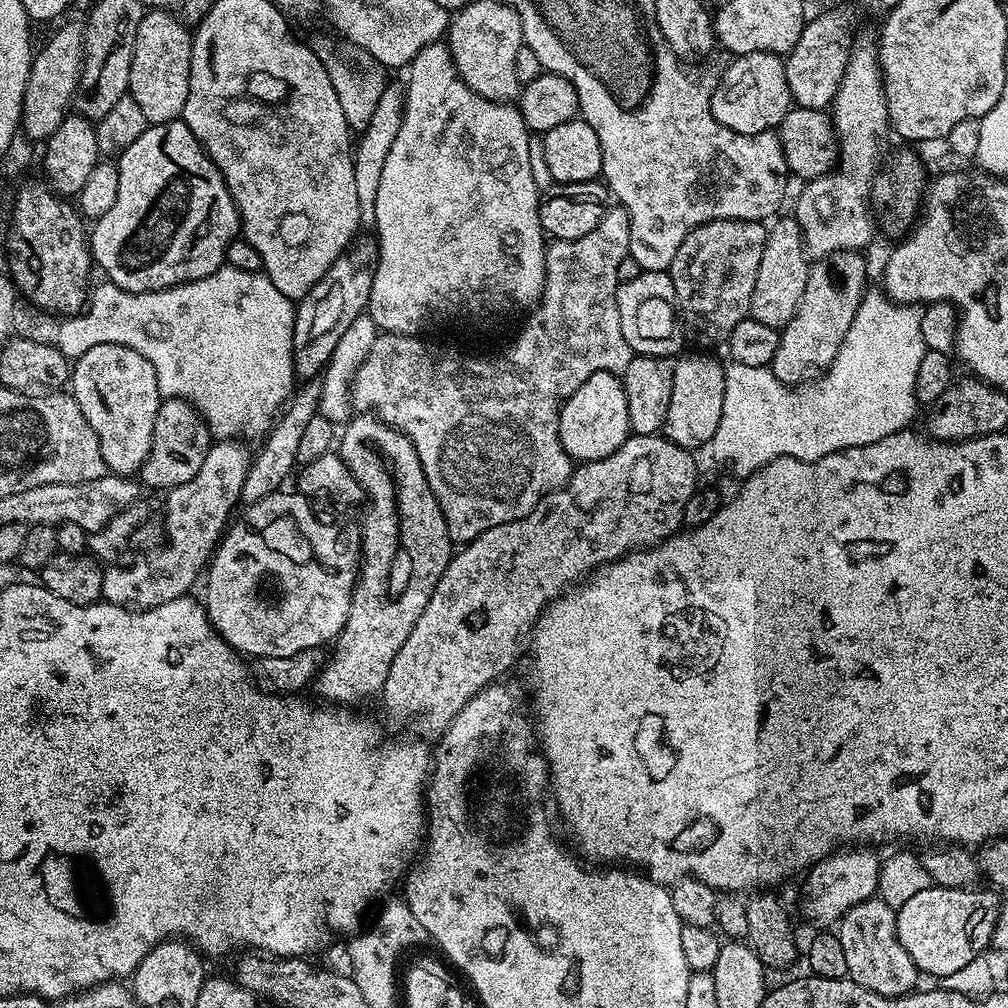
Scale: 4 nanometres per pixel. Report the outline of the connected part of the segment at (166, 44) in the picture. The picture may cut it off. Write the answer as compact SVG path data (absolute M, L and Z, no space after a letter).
M163 8L145 11L142 22L138 22L127 95L138 102L149 124L165 124L184 115L186 94L190 94L192 37L189 25L179 15Z

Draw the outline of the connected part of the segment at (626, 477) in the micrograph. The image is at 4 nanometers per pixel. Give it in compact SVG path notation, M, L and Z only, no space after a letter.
M632 434L609 457L581 463L573 471L568 482L549 492L547 496L543 496L538 502L538 506L534 506L534 510L530 510L530 514L526 514L514 522L494 526L483 532L478 538L474 538L463 545L453 555L452 561L448 563L442 574L442 578L438 578L438 586L434 586L434 594L430 594L430 602L426 602L426 610L422 610L418 622L414 622L414 630L410 630L410 638L406 638L406 642L402 642L402 650L398 650L398 654L394 654L394 662L390 662L390 674L386 674L386 682L382 689L385 714L394 723L405 724L406 727L413 728L414 731L421 732L424 736L428 735L430 731L436 732L435 734L442 734L450 726L450 722L458 714L458 710L462 710L462 706L466 706L466 702L471 696L478 694L489 684L499 681L503 677L500 676L503 672L510 671L519 662L520 655L524 652L524 640L526 644L536 621L540 619L544 609L552 601L557 600L562 593L567 592L569 588L579 584L581 580L595 572L601 564L611 564L612 561L628 555L629 552L647 550L653 544L660 544L661 541L667 540L668 537L681 531L686 502L690 501L691 496L698 489L696 460L692 456L695 455L689 449L676 445L674 441L668 440L664 434L655 436Z

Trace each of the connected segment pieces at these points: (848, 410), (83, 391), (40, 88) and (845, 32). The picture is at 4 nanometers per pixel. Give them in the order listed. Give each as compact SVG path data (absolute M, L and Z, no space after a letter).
M865 291L864 300L858 306L858 314L854 314L854 322L850 322L850 330L846 330L846 338L834 362L823 369L819 378L789 386L772 373L771 367L742 366L735 362L725 367L722 416L710 449L713 458L730 475L739 478L753 476L762 466L783 456L814 462L838 450L870 446L890 434L905 431L911 425L908 423L918 411L914 382L918 378L918 365L922 363L926 351L920 325L921 309L907 304L893 304L883 291L872 291Z
M90 346L71 365L70 394L98 434L105 469L118 476L135 477L152 449L154 418L158 418L162 403L154 366L130 346Z
M76 20L69 24L61 23L56 33L45 42L39 45L38 51L33 55L32 65L30 66L30 78L26 78L26 90L24 91L24 101L22 102L22 114L20 115L20 128L23 134L32 142L47 142L62 126L65 116L69 115L70 105L76 95L76 87L80 81L80 71L84 65L84 30L85 25Z
M824 12L805 23L798 42L784 58L787 85L797 107L823 111L831 105L845 77L855 44L852 20L846 12Z

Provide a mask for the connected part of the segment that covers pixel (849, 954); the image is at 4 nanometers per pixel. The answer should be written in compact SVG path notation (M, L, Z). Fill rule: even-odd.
M873 898L858 902L856 906L850 906L846 914L838 921L838 935L841 940L843 953L846 954L846 966L848 967L847 979L858 982L866 990L874 990L874 994L883 996L907 996L909 992L917 991L916 984L922 979L922 973L916 967L914 958L906 954L906 946L898 942L896 937L896 909L891 908L882 899Z

